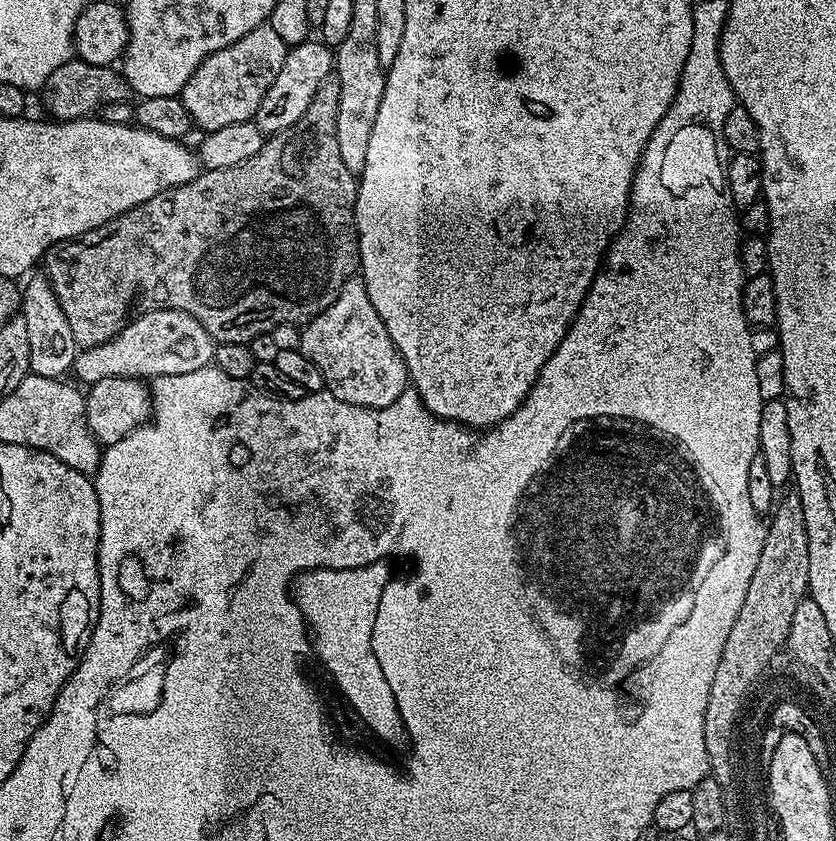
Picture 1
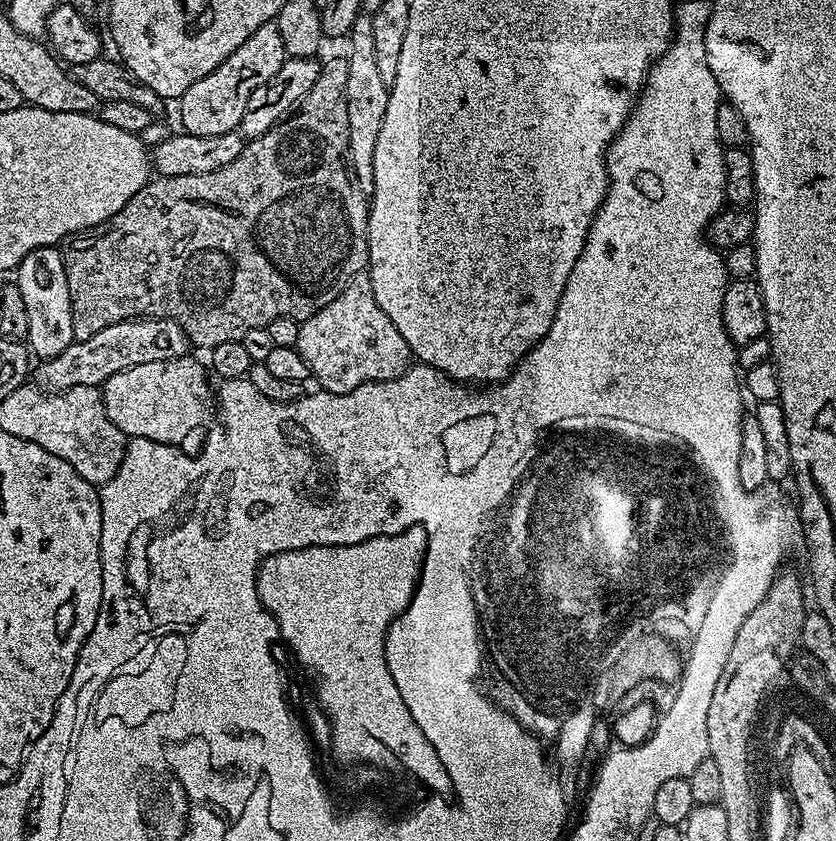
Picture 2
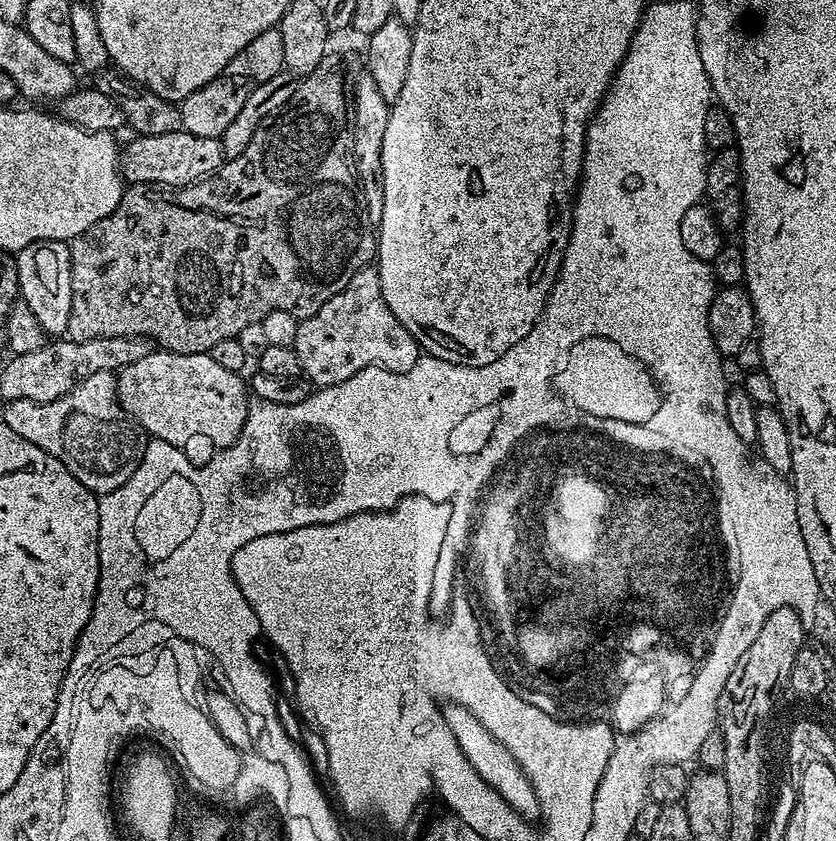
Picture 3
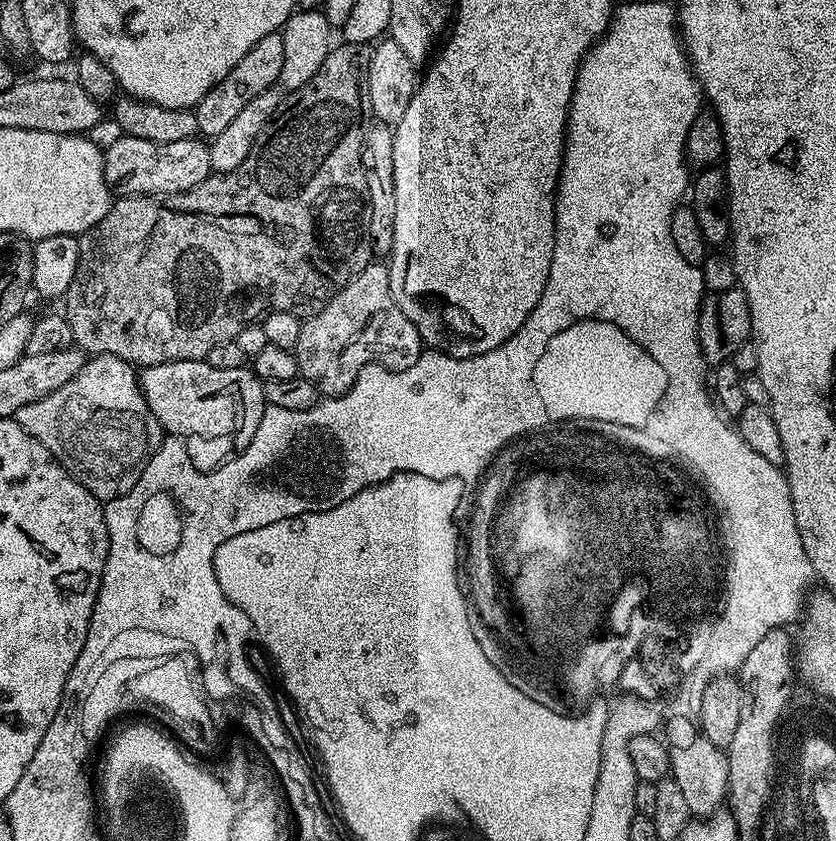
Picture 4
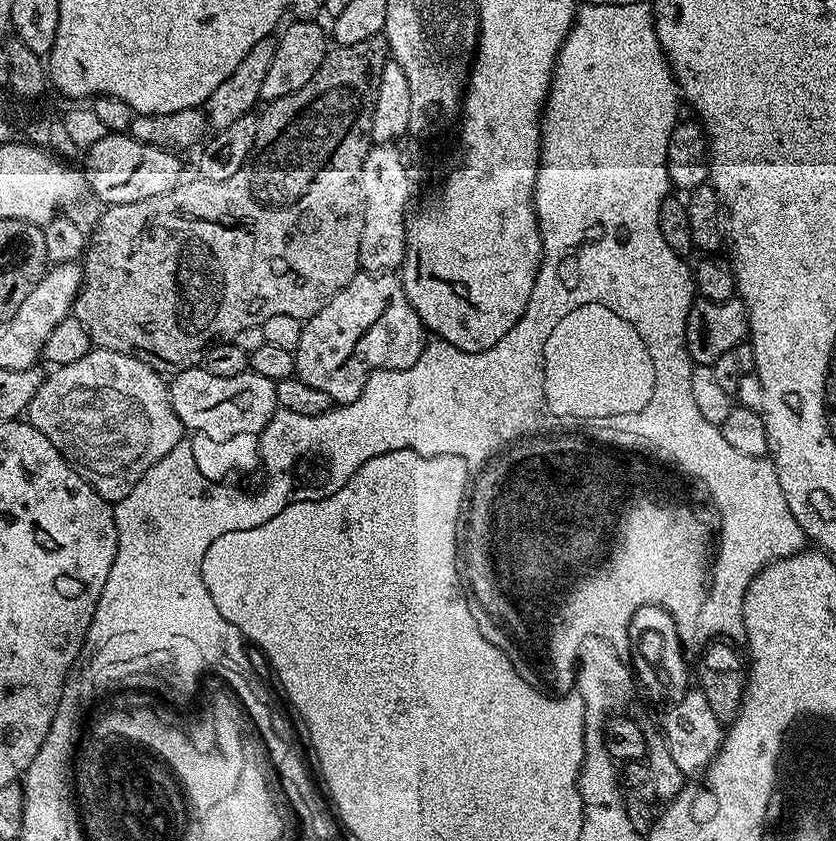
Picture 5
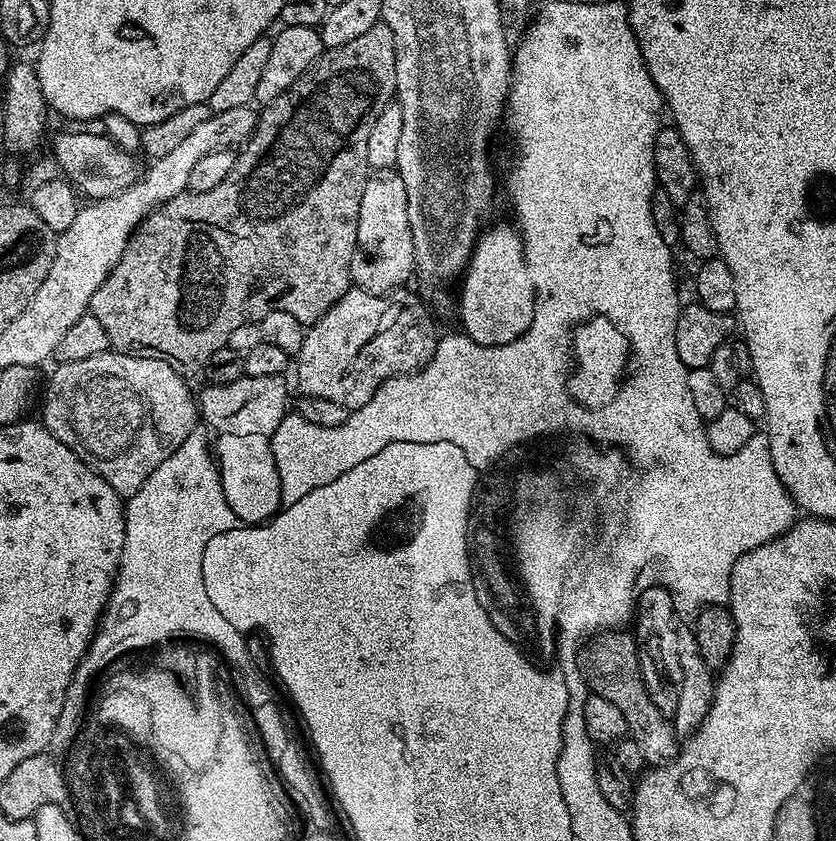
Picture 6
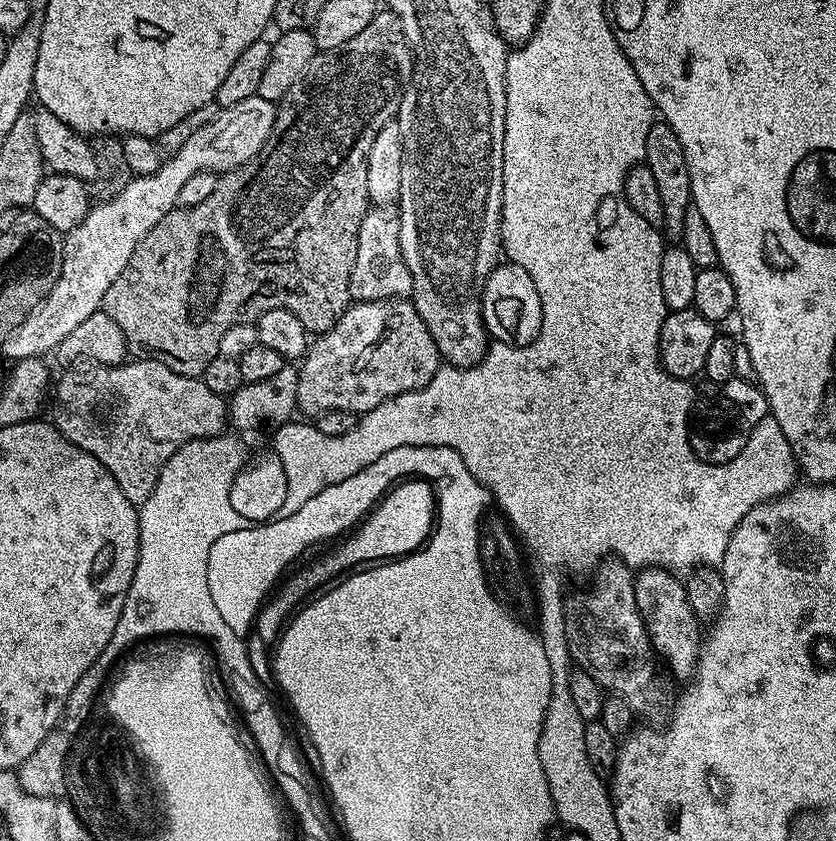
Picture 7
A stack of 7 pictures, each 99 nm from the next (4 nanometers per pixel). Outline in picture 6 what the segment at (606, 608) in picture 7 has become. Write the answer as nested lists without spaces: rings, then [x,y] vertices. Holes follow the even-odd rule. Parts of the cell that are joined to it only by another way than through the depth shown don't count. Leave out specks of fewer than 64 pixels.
[[[624,630],[601,631],[583,649],[582,680],[589,684],[595,695],[606,698],[606,702],[618,706],[622,710],[622,718],[626,718],[628,736],[638,742],[639,749],[645,755],[647,763],[652,766],[669,764],[678,754],[678,733],[675,723],[667,720],[659,713],[657,706],[651,701],[643,674],[640,672],[640,660],[637,643]]]

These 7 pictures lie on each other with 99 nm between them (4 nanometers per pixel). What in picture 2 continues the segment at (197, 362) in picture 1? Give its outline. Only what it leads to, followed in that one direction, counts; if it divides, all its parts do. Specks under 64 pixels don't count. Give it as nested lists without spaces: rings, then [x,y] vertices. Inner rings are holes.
[[[123,320],[98,330],[98,334],[90,338],[76,340],[54,358],[40,360],[37,368],[36,365],[34,368],[34,384],[46,392],[65,392],[74,386],[94,388],[103,385],[104,381],[130,366],[138,366],[142,362],[162,362],[187,356],[189,352],[188,336],[173,320]]]

